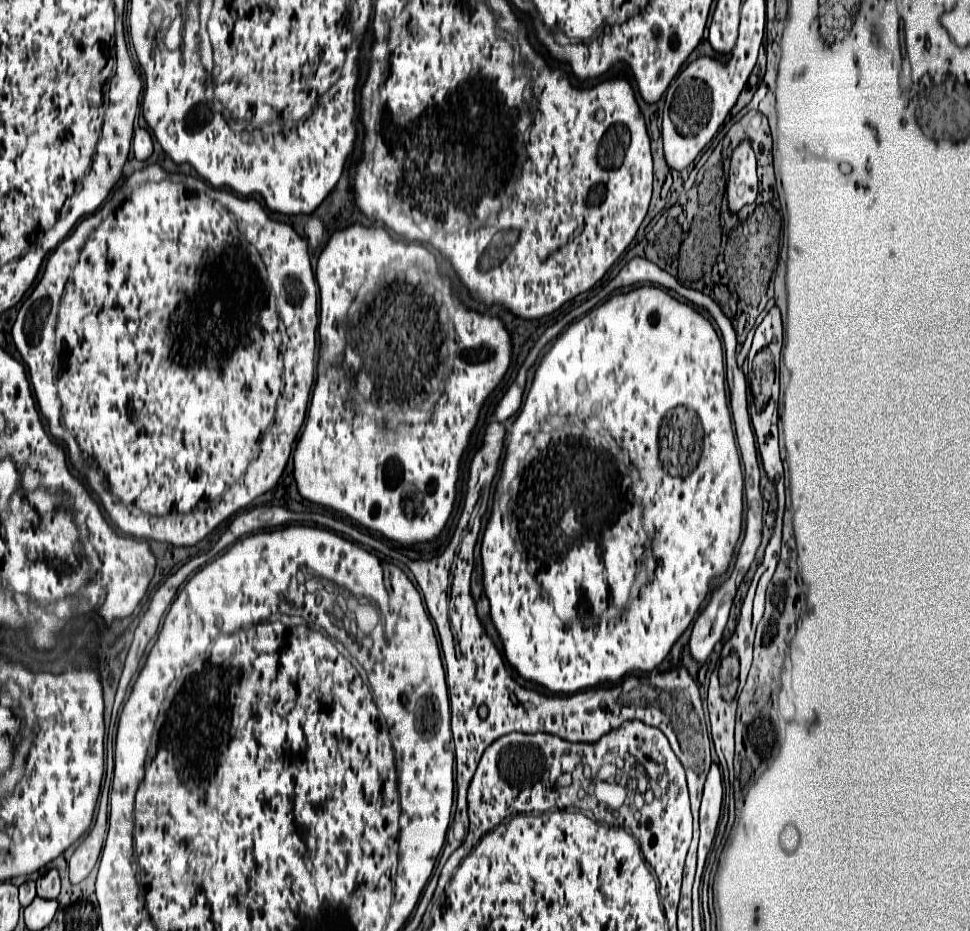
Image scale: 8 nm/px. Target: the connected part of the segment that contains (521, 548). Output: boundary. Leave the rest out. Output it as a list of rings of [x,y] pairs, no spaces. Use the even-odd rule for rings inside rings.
[[[639,286],[639,288],[629,290],[625,294],[611,296],[607,302],[603,302],[601,306],[595,306],[589,314],[585,314],[579,322],[571,324],[553,342],[549,352],[541,358],[541,362],[535,370],[535,376],[533,376],[533,384],[531,384],[531,388],[525,396],[525,402],[517,414],[517,420],[511,424],[507,434],[509,436],[507,436],[505,444],[505,458],[502,462],[494,499],[499,498],[499,493],[509,493],[511,483],[517,480],[517,488],[515,488],[513,500],[511,500],[513,530],[509,534],[509,526],[503,520],[503,514],[497,514],[499,509],[497,510],[493,506],[485,534],[483,534],[483,542],[481,542],[483,590],[485,590],[485,596],[491,604],[491,620],[495,624],[497,634],[499,634],[507,662],[525,682],[533,682],[537,686],[543,686],[545,690],[549,690],[553,694],[575,694],[585,688],[599,688],[603,684],[619,684],[627,674],[631,676],[635,672],[655,670],[669,656],[673,644],[679,640],[679,636],[689,628],[689,624],[699,614],[701,604],[709,598],[709,594],[713,590],[711,588],[713,582],[727,572],[727,568],[733,560],[733,554],[735,554],[735,546],[741,538],[741,530],[743,530],[743,484],[745,482],[743,482],[741,458],[739,458],[739,450],[737,450],[737,442],[735,442],[735,432],[733,432],[733,424],[731,424],[731,410],[729,410],[729,402],[727,402],[727,394],[725,394],[723,346],[721,346],[721,340],[719,340],[713,324],[699,310],[695,310],[691,304],[683,304],[683,302],[675,300],[663,288],[657,288],[657,286]],[[675,406],[687,406],[687,408],[695,410],[701,424],[703,424],[703,432],[705,432],[703,454],[701,454],[699,466],[687,478],[672,477],[666,469],[663,469],[659,460],[659,426],[665,417],[665,412]],[[623,452],[629,456],[629,460],[640,476],[638,485],[631,485],[629,488],[631,494],[641,501],[641,504],[637,504],[637,506],[627,498],[627,492],[623,486],[623,466],[619,466],[619,458],[615,458],[615,454],[621,453],[619,455],[622,455]],[[651,544],[653,544],[653,556],[657,560],[653,582],[642,588],[641,594],[631,600],[631,588],[635,582],[637,560],[641,558],[642,565],[646,566],[645,552],[647,552],[647,546],[651,546]],[[519,568],[525,568],[529,574],[523,574]]]

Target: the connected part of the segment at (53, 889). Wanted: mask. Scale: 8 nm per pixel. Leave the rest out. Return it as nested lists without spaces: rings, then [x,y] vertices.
[[[49,870],[43,876],[39,876],[39,880],[37,880],[37,896],[39,898],[57,898],[59,888],[61,888],[61,880],[59,880],[57,870]]]

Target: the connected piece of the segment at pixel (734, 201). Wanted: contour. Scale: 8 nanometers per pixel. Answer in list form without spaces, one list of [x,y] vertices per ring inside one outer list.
[[[745,140],[731,154],[731,168],[729,168],[729,180],[727,180],[727,196],[729,196],[731,212],[739,212],[741,206],[755,200],[757,184],[759,184],[755,166],[757,162],[755,162],[753,148]]]

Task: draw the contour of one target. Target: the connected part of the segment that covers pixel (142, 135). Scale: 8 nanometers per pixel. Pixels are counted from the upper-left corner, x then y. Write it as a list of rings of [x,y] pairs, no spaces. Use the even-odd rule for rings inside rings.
[[[137,128],[133,136],[133,152],[137,160],[147,160],[153,154],[153,140],[145,128]]]

